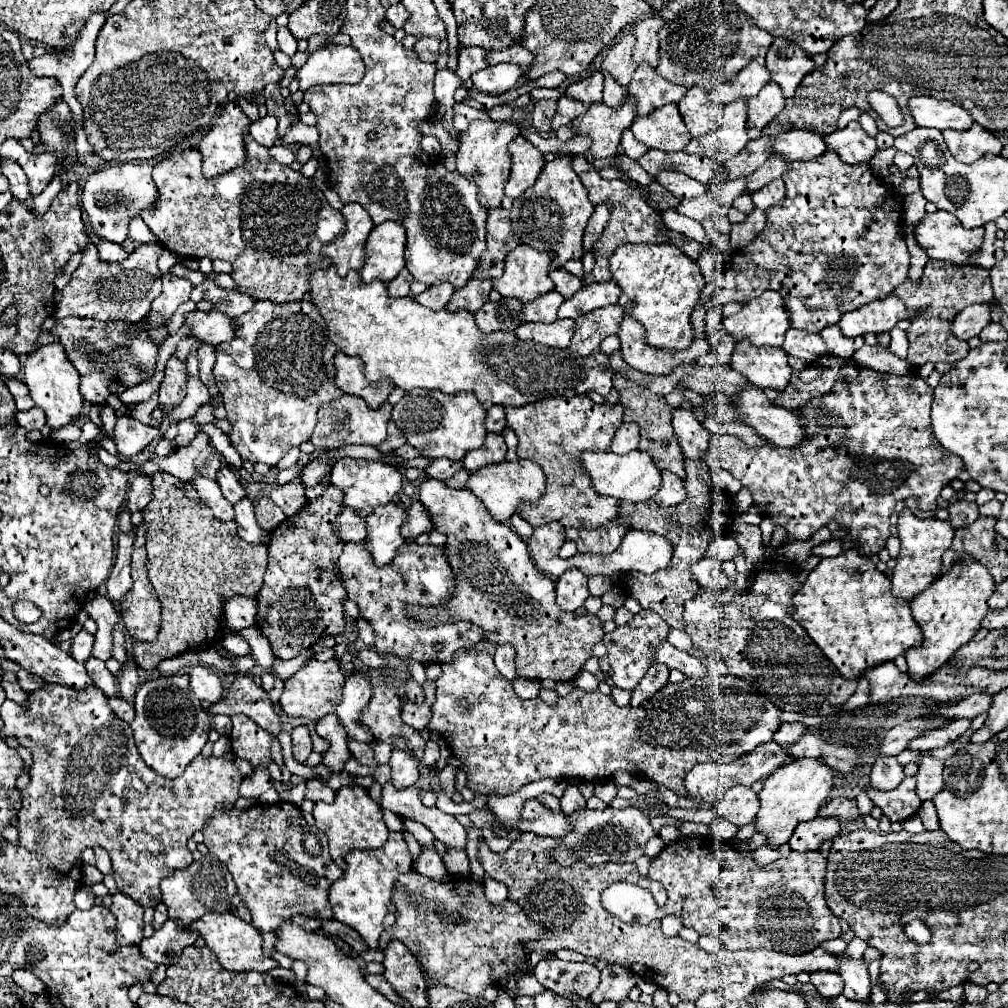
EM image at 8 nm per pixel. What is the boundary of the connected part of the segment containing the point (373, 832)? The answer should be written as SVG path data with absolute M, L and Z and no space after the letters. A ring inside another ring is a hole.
M343 786L341 790L337 790L337 796L331 804L315 802L313 818L315 818L317 828L321 832L325 832L325 836L329 840L331 858L337 866L341 866L341 870L345 870L345 860L343 860L345 854L349 854L353 850L381 848L389 836L389 830L383 822L383 812L381 812L379 804L361 786Z

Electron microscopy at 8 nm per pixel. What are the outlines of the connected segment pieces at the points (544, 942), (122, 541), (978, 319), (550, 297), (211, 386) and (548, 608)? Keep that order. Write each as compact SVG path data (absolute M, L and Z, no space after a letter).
M521 834L511 846L503 852L491 852L485 840L479 840L479 862L485 872L495 880L503 882L509 888L509 900L517 902L533 922L545 926L543 938L539 942L529 942L529 952L545 950L557 952L561 948L569 948L581 952L583 956L603 958L607 962L629 968L633 974L663 986L669 992L675 992L681 1000L695 1002L705 990L715 990L725 996L725 1000L739 1000L741 996L749 996L753 988L783 978L785 974L801 974L801 972L839 972L839 956L817 948L807 954L789 956L773 950L719 950L715 954L703 952L697 944L685 942L679 936L669 938L661 932L661 920L653 920L647 926L625 924L611 916L601 906L601 892L607 890L615 882L631 882L645 890L649 890L657 902L663 906L667 902L665 888L659 882L653 882L647 876L641 876L635 864L595 864L595 866L559 866L551 860L551 848L555 838Z
M135 528L129 534L123 534L119 530L117 534L117 552L115 552L115 564L113 570L105 582L107 592L113 600L113 604L119 604L123 594L131 588L131 576L129 576L129 562L131 562L131 548L135 542Z
M971 304L955 316L955 320L951 322L951 330L953 336L961 340L971 340L979 336L979 332L987 324L991 324L991 308L987 304Z
M555 290L547 292L547 294L539 296L537 300L523 304L521 320L523 322L547 322L547 324L555 322L557 320L557 310L563 304L563 300L565 298L561 294L557 294Z
M201 344L199 350L197 350L197 360L199 360L199 372L201 372L201 382L207 386L207 390L211 392L213 396L213 406L221 400L219 398L219 390L215 386L215 380L213 380L213 364L215 364L215 348L209 346L209 344Z
M423 480L419 488L419 500L427 508L433 528L437 532L443 532L447 536L445 542L445 556L447 562L457 578L457 590L453 590L449 602L445 606L405 606L407 614L425 624L437 624L437 622L453 622L453 620L467 620L483 630L483 638L493 642L493 644L511 644L517 652L515 664L517 664L517 674L523 678L531 680L545 680L551 678L555 682L565 682L573 680L585 660L593 656L593 646L603 640L603 628L601 620L591 614L575 616L571 612L563 612L557 608L555 602L555 582L547 576L543 576L531 562L527 544L521 536L517 536L507 524L497 524L483 502L471 494L469 490L453 490L447 488L439 480Z

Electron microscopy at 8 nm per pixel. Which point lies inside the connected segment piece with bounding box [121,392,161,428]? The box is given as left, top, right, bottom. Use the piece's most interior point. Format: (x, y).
(142, 412)

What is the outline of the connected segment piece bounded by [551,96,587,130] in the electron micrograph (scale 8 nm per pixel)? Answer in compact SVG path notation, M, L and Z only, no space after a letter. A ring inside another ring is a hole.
M561 96L557 104L559 104L557 106L557 114L555 114L553 122L551 122L553 130L559 130L561 126L571 124L575 118L579 118L581 114L585 114L585 110L587 110L585 104L577 102L577 100L571 100L571 98L565 98L565 96Z

